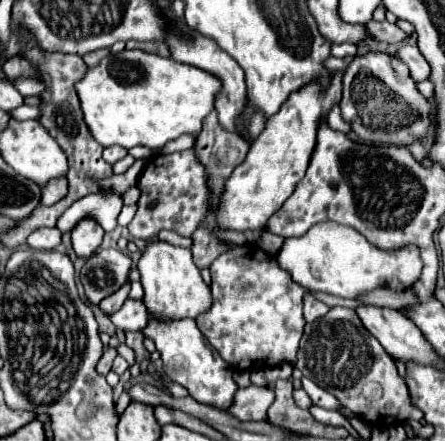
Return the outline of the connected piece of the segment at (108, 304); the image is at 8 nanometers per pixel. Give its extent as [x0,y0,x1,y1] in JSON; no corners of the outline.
[100,284,130,314]

